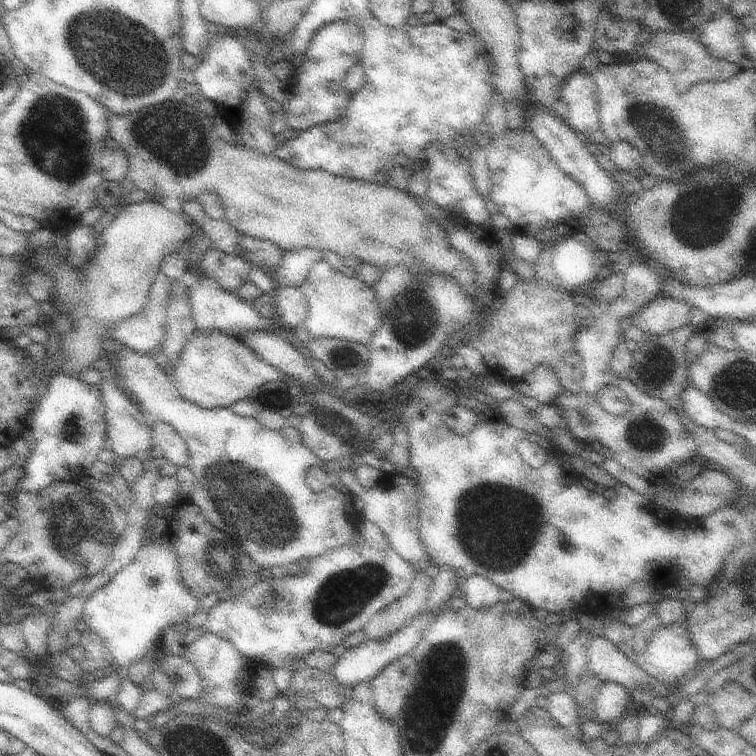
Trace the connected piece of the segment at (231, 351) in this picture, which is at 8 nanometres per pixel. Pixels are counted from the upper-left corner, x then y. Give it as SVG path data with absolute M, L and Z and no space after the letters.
M195 330L195 334L187 340L177 356L171 382L185 400L205 410L213 410L229 408L231 404L245 398L261 398L261 386L283 382L283 376L283 372L267 364L241 340L219 330Z

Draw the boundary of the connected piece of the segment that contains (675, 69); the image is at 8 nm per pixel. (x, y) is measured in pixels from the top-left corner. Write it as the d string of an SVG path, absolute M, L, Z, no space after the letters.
M655 32L653 38L641 46L641 52L643 52L645 60L667 70L673 78L675 90L679 94L685 94L685 96L689 96L691 88L697 82L725 82L725 80L731 80L733 76L737 76L741 72L739 66L713 58L705 50L705 46L697 40L695 32Z

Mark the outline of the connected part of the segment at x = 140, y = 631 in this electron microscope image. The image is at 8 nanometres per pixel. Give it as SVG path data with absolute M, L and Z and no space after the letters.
M149 536L143 540L141 548L135 554L131 566L115 572L111 580L85 598L83 614L87 628L95 632L103 644L109 648L109 654L125 672L133 664L145 658L147 652L153 652L161 644L161 632L179 622L189 622L189 618L199 610L199 600L195 600L181 582L179 562L173 546L165 536Z

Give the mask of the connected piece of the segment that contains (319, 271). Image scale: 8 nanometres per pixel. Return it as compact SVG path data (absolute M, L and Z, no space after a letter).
M319 260L305 274L299 284L301 294L309 304L309 316L303 322L311 340L333 338L333 340L351 340L369 348L371 336L377 332L383 312L375 300L375 292L369 284L363 284L359 278L347 278L341 272L327 266L325 260Z

